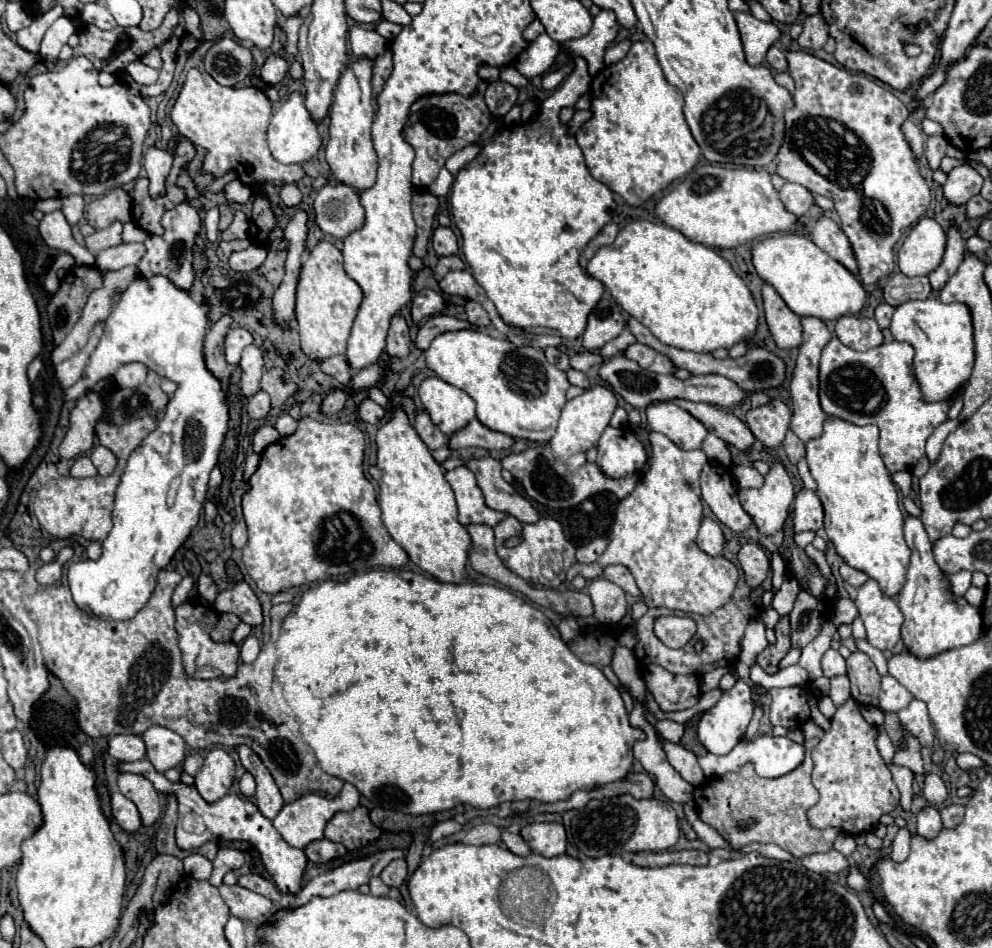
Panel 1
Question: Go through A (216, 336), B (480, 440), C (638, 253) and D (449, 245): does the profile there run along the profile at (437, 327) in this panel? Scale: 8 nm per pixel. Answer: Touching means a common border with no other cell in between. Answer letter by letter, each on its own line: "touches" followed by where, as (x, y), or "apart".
A: apart
B: apart
C: apart
D: apart

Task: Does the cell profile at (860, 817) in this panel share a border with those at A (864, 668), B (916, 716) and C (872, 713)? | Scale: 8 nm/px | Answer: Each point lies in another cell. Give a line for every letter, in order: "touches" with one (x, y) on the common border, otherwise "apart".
A: touches (855, 700)
B: apart
C: touches (864, 718)

